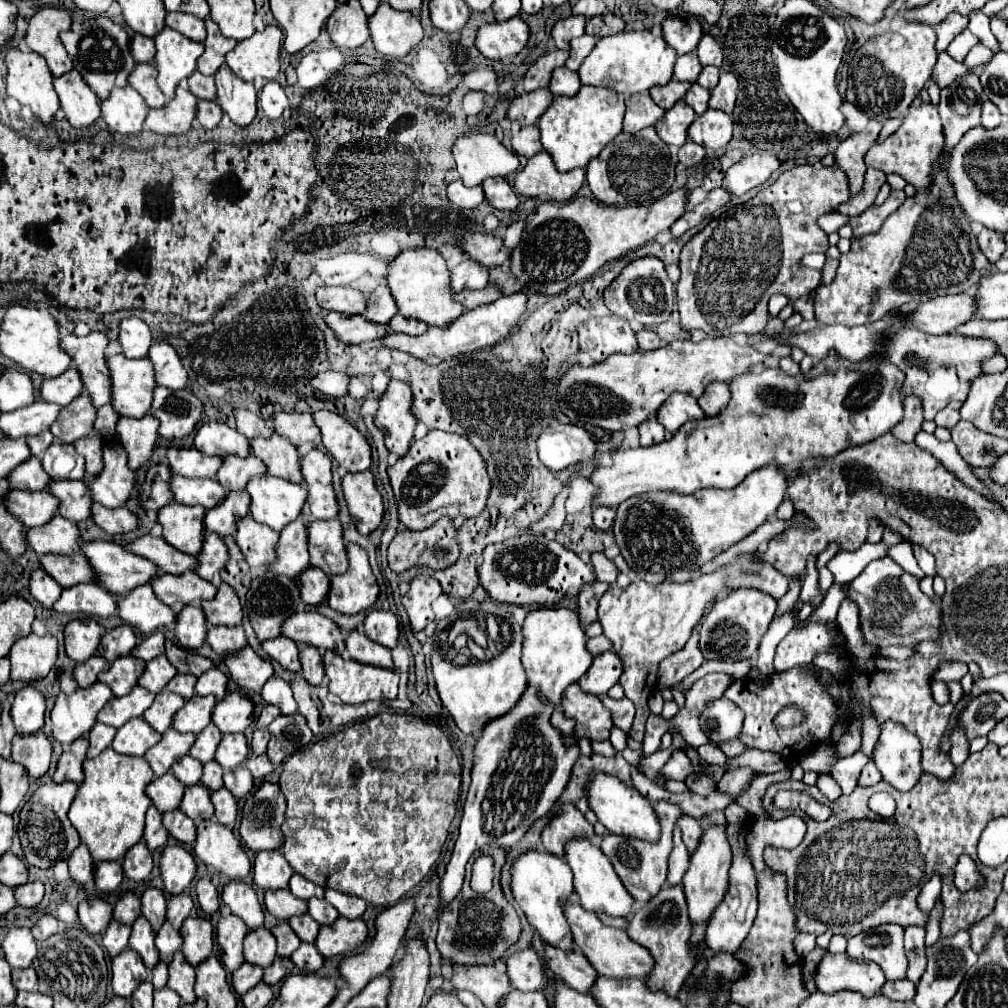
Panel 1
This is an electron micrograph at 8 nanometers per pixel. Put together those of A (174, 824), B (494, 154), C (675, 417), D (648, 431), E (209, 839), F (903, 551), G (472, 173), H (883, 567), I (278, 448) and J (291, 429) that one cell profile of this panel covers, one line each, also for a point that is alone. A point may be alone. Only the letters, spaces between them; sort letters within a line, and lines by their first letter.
A
B G
C
D
E
F
H
I
J

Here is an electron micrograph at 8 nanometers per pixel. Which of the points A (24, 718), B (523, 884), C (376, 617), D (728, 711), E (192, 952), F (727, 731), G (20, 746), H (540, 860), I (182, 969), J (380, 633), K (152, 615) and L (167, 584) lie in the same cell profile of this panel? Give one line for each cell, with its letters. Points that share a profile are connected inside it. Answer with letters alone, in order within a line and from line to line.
A
B H
C J
D F
E
G
I
K
L

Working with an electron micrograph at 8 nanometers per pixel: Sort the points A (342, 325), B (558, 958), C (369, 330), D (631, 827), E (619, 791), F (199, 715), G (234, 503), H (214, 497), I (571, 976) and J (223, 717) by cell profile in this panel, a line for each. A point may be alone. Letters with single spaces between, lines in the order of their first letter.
A C
B I
D E
F
G
H
J

